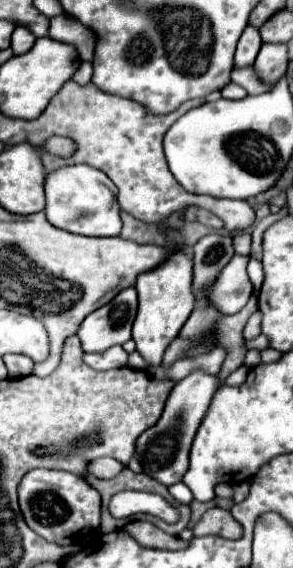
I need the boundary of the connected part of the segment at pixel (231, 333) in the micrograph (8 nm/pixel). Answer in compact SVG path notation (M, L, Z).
M252 295L248 305L240 313L226 315L224 319L220 319L220 323L216 327L216 339L218 339L218 345L228 349L228 357L226 357L226 361L222 365L222 371L218 375L220 379L226 379L232 371L236 371L244 363L246 349L244 349L242 331L244 331L244 325L248 321L248 317L256 309L258 309L258 301L256 301L256 295Z

